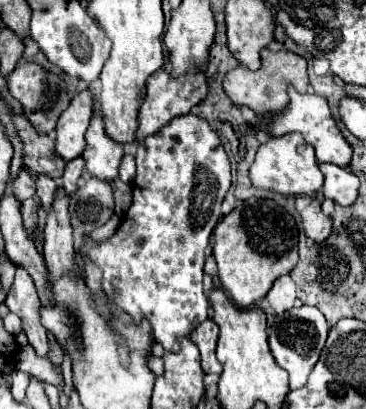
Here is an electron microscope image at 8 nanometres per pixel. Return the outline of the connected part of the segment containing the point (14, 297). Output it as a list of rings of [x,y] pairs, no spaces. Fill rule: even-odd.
[[[26,271],[16,273],[16,283],[6,297],[6,307],[22,319],[22,329],[28,337],[28,343],[34,347],[36,355],[48,359],[48,337],[46,329],[40,323],[40,301],[36,299],[36,287],[32,287],[32,279],[28,279]]]

